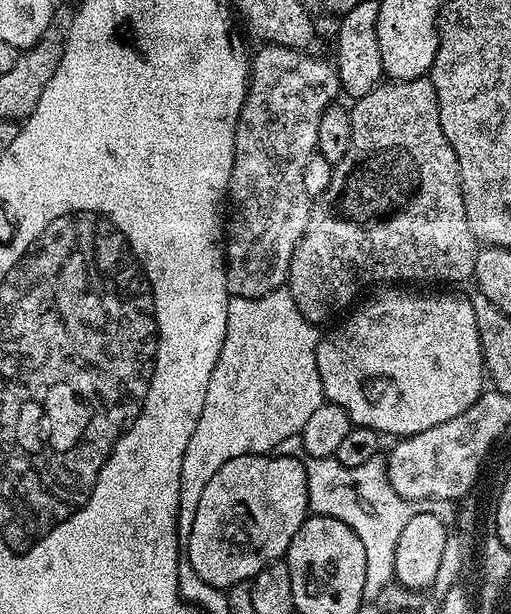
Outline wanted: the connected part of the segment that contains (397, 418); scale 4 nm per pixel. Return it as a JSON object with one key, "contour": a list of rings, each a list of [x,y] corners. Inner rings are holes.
{"contour":[[[384,293],[381,297],[366,302],[361,309],[355,309],[353,308],[343,318],[345,321],[337,329],[332,329],[329,333],[325,332],[316,348],[318,375],[322,379],[325,398],[331,404],[342,407],[342,411],[350,415],[353,426],[361,425],[367,429],[374,429],[381,435],[389,433],[392,439],[412,437],[416,433],[430,431],[430,427],[438,427],[438,423],[446,423],[446,419],[454,419],[456,415],[462,415],[462,411],[466,411],[466,407],[470,407],[481,393],[485,392],[486,368],[483,348],[480,346],[478,327],[475,325],[474,307],[471,306],[467,296],[451,297],[448,293],[436,293],[433,297],[419,297],[416,293]]]}

